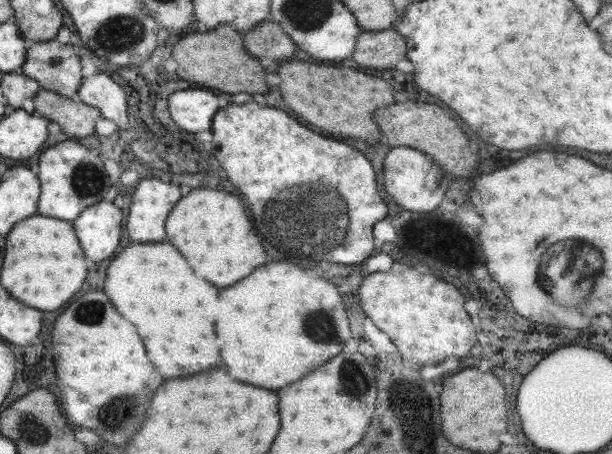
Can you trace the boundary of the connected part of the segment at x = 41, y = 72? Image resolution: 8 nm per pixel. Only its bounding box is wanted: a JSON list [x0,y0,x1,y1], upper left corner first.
[21,39,83,99]

